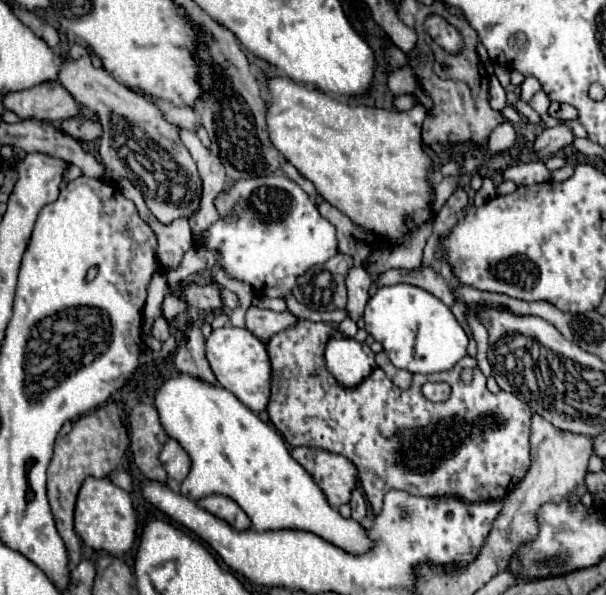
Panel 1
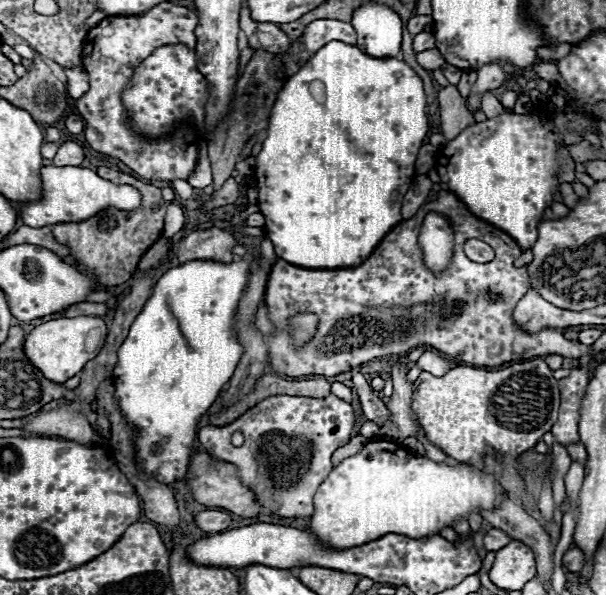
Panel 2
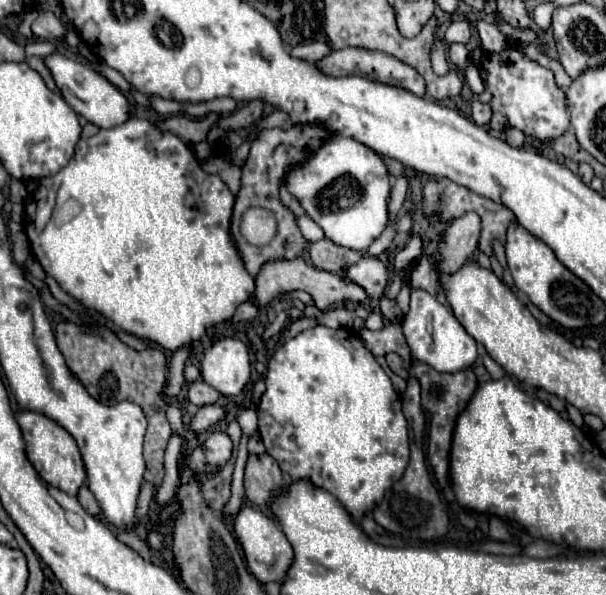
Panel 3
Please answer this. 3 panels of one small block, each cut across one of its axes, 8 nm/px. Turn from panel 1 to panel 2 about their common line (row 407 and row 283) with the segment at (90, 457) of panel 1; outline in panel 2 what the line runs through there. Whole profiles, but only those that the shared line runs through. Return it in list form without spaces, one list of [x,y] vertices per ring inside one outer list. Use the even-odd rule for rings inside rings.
[[[98,168],[96,174],[112,184],[128,184],[134,186],[140,196],[140,208],[136,210],[118,210],[118,208],[106,208],[100,210],[96,216],[82,220],[82,222],[74,222],[74,224],[54,224],[52,232],[56,236],[56,240],[60,240],[60,244],[68,244],[70,246],[70,254],[92,274],[96,276],[96,280],[104,286],[118,286],[124,284],[128,278],[132,278],[140,256],[162,236],[162,228],[164,228],[164,216],[166,216],[166,202],[160,196],[160,188],[150,186],[140,182],[134,176],[122,174],[122,172],[114,172],[110,168]],[[88,254],[96,254],[96,256],[88,256]],[[98,254],[108,254],[108,256],[98,256]]]

